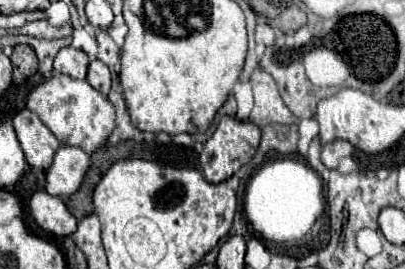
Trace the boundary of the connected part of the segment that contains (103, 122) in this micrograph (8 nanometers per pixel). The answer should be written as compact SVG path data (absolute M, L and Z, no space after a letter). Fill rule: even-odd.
M53 74L43 84L29 92L27 108L33 110L41 122L67 146L79 146L87 154L95 152L115 128L115 110L111 102L97 92L87 80L73 80L65 74Z

